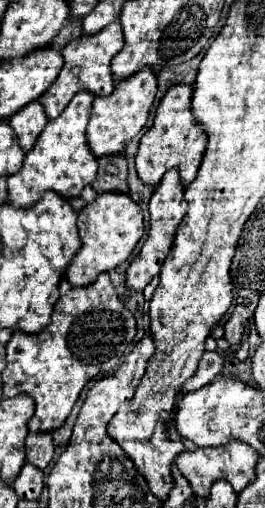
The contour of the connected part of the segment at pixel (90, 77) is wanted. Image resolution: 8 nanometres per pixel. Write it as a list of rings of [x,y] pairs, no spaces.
[[[112,21],[110,25],[106,25],[102,31],[94,33],[94,35],[80,35],[76,39],[72,39],[64,49],[64,67],[58,75],[58,79],[52,83],[52,87],[48,87],[48,91],[38,99],[40,103],[44,103],[46,115],[48,119],[54,119],[60,115],[60,111],[70,103],[70,99],[78,93],[78,91],[90,91],[94,95],[108,95],[114,89],[114,75],[110,71],[110,61],[112,57],[122,49],[124,45],[124,37],[122,37],[122,25],[120,21]]]

